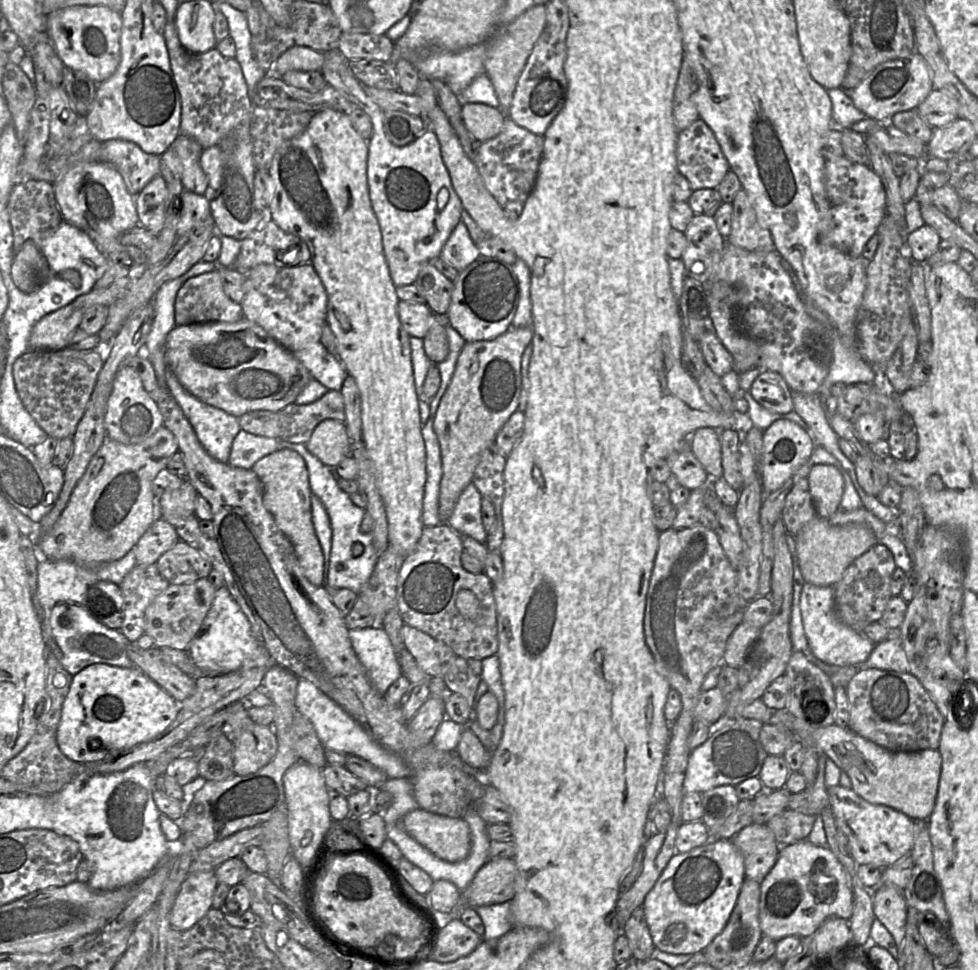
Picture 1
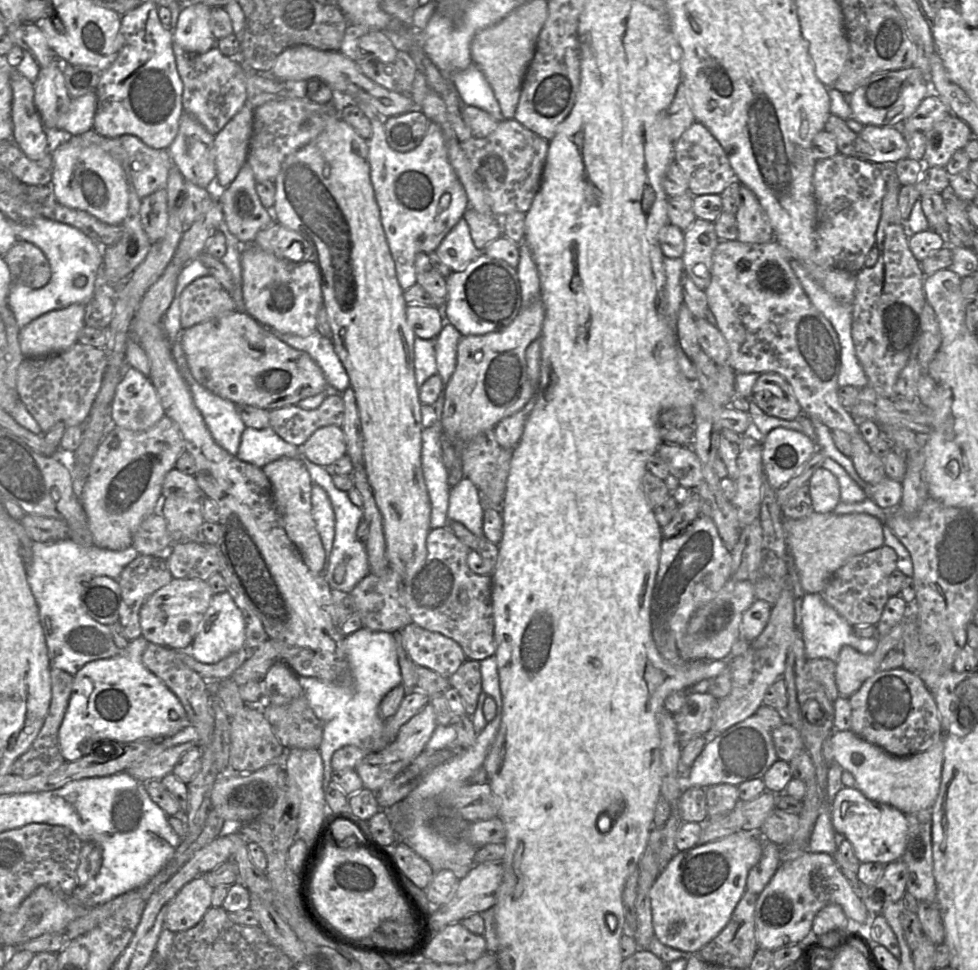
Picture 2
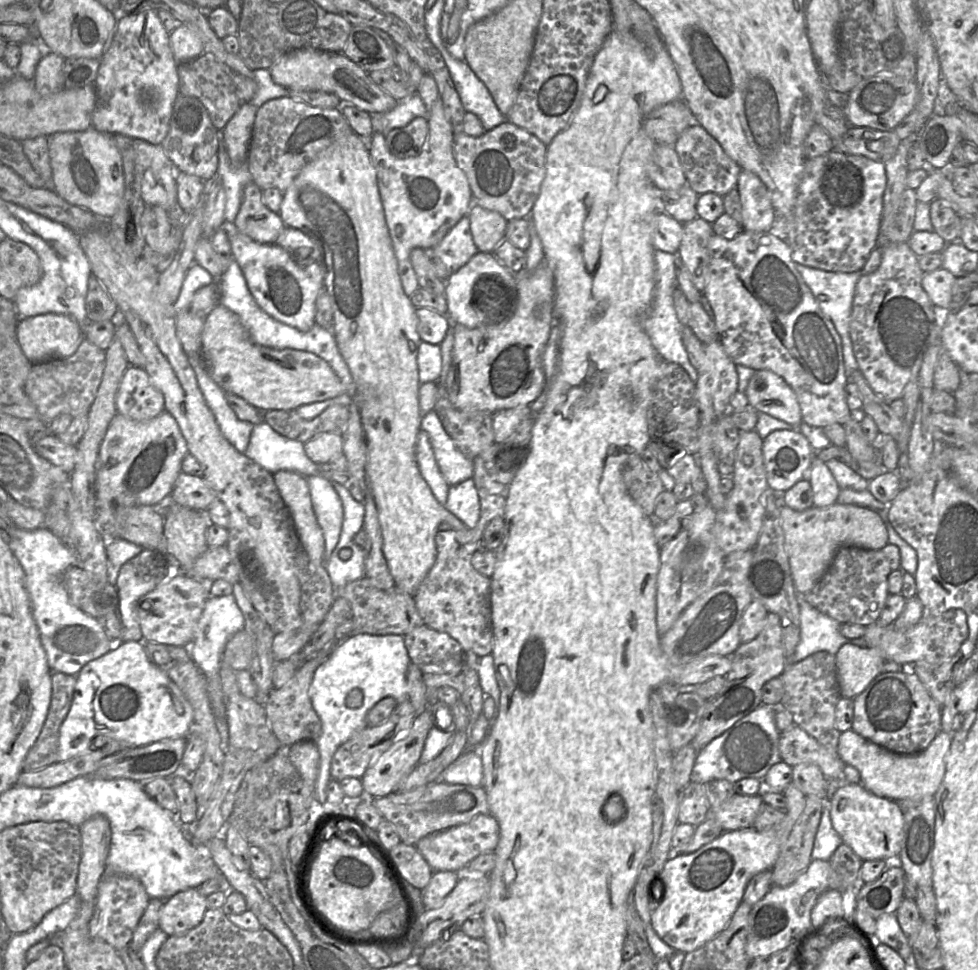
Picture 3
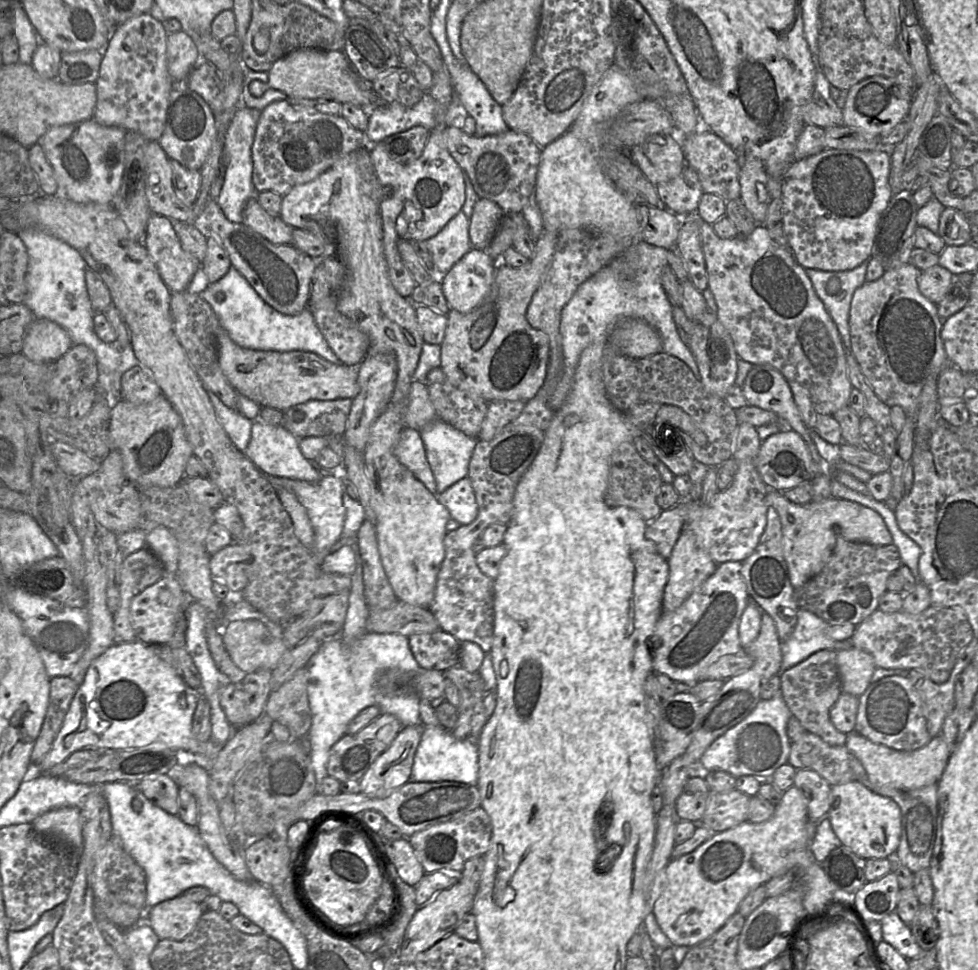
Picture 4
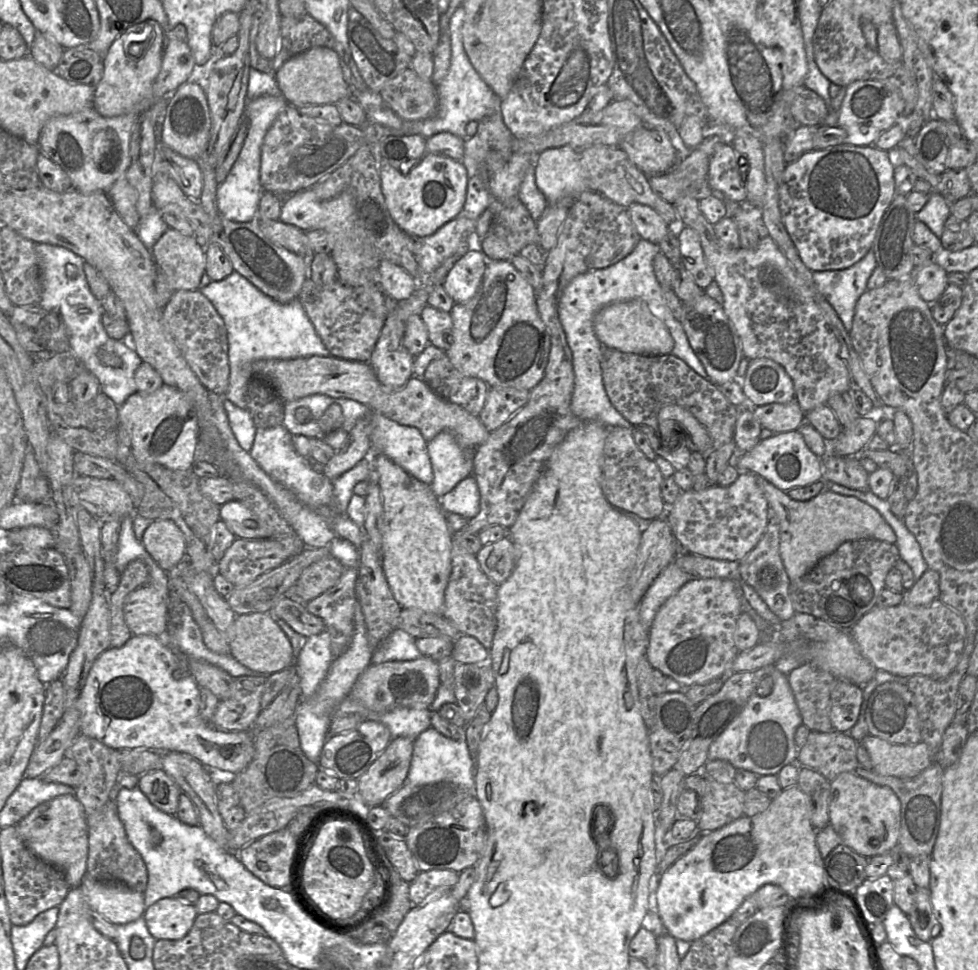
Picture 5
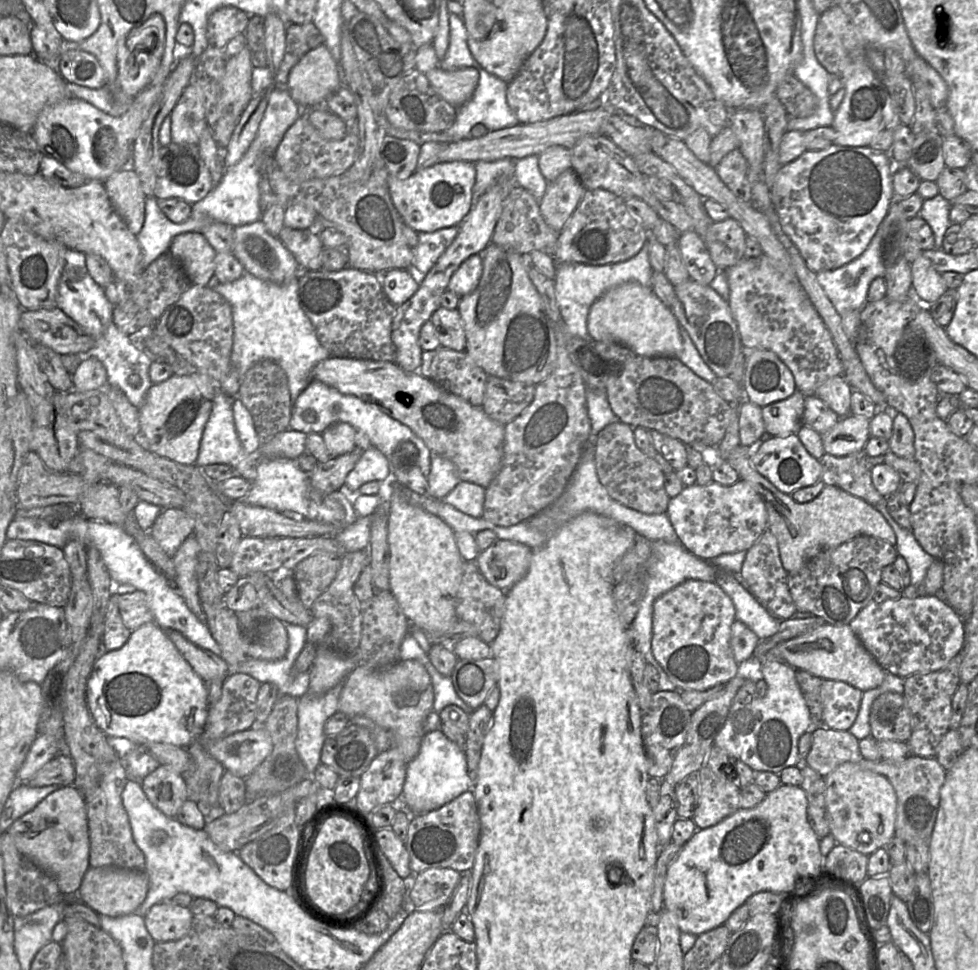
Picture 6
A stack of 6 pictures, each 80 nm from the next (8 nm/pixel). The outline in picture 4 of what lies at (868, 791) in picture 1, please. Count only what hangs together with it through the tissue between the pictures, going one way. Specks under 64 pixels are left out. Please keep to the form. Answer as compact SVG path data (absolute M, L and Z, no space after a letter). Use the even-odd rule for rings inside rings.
M857 732L847 734L845 746L862 764L868 781L876 787L890 787L902 791L922 788L938 783L951 754L943 736L937 735L923 747L913 751L900 751L874 743Z

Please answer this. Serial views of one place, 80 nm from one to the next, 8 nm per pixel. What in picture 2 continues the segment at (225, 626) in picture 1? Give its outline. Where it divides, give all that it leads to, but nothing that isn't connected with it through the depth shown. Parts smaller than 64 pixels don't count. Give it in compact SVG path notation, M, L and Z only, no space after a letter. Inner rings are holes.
M225 591L211 599L202 624L191 645L190 654L203 664L216 664L230 654L245 649L246 627L243 614Z

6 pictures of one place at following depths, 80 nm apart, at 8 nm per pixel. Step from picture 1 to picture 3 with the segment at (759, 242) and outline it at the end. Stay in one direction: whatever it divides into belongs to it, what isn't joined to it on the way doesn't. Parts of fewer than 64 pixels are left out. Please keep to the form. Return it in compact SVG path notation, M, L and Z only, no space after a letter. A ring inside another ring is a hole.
M741 170L737 189L742 205L742 231L769 232L775 211L765 184L753 172Z

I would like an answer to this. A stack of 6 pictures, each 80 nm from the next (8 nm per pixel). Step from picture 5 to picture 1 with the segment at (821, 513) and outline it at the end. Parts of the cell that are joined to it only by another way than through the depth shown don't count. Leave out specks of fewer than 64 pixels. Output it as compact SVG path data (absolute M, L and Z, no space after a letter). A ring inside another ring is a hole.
M820 516L806 524L794 537L804 581L826 587L833 587L839 582L849 565L879 542L872 529L864 524L833 525Z

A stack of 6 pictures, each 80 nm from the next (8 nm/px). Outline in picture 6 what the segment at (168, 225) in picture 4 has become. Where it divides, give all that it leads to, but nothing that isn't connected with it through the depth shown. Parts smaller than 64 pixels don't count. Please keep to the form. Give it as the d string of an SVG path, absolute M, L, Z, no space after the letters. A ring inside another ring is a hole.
M185 232L175 236L168 253L183 268L193 285L207 286L215 273L216 251L201 232Z

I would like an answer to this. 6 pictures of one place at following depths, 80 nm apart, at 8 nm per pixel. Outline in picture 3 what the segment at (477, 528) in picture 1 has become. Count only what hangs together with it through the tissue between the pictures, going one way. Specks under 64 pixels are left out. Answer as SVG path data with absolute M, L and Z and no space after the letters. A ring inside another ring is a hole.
M473 479L450 486L444 507L467 528L474 528L480 517L480 500Z

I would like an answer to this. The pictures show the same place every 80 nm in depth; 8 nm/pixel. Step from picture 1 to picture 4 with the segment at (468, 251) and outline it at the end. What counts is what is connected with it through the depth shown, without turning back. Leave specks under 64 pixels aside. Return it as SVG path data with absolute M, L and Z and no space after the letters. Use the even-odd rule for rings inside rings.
M462 210L434 237L426 240L437 276L446 274L471 248L470 220Z

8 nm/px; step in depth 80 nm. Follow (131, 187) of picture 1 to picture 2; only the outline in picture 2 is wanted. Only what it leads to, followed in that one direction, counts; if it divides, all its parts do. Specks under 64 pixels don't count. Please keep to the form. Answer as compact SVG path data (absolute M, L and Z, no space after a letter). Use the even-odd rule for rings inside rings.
M122 135L119 140L128 156L131 184L140 198L142 199L157 190L165 189L169 170L174 165L168 150L149 147L134 135Z

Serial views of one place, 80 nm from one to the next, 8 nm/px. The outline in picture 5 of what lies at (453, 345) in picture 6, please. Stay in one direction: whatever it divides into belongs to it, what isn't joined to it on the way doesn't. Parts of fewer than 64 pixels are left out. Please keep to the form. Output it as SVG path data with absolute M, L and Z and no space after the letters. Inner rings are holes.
M427 305L421 312L427 327L430 344L446 351L453 341L453 321L451 314Z

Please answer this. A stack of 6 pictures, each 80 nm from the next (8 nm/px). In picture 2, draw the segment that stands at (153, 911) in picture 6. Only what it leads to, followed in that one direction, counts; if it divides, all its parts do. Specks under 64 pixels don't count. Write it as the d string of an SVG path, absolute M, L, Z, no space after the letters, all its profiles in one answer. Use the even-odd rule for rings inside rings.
M204 875L194 878L183 886L167 908L165 928L178 933L197 925L206 911L212 907L213 889Z

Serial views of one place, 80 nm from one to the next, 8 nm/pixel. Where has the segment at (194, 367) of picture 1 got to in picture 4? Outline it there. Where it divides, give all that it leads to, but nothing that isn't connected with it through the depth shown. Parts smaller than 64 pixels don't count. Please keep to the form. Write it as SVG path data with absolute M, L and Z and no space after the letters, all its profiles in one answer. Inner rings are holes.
M224 327L216 332L220 367L233 388L261 407L285 411L309 400L353 399L359 392L358 366L332 363L306 351L262 351L237 345Z

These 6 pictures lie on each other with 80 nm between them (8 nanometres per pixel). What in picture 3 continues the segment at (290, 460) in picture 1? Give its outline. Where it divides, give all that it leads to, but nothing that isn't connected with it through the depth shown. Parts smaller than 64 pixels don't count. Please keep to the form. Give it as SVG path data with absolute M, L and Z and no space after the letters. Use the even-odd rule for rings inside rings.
M279 470L273 474L273 478L280 496L291 514L303 549L314 564L324 565L324 538L313 511L306 477L294 471Z

